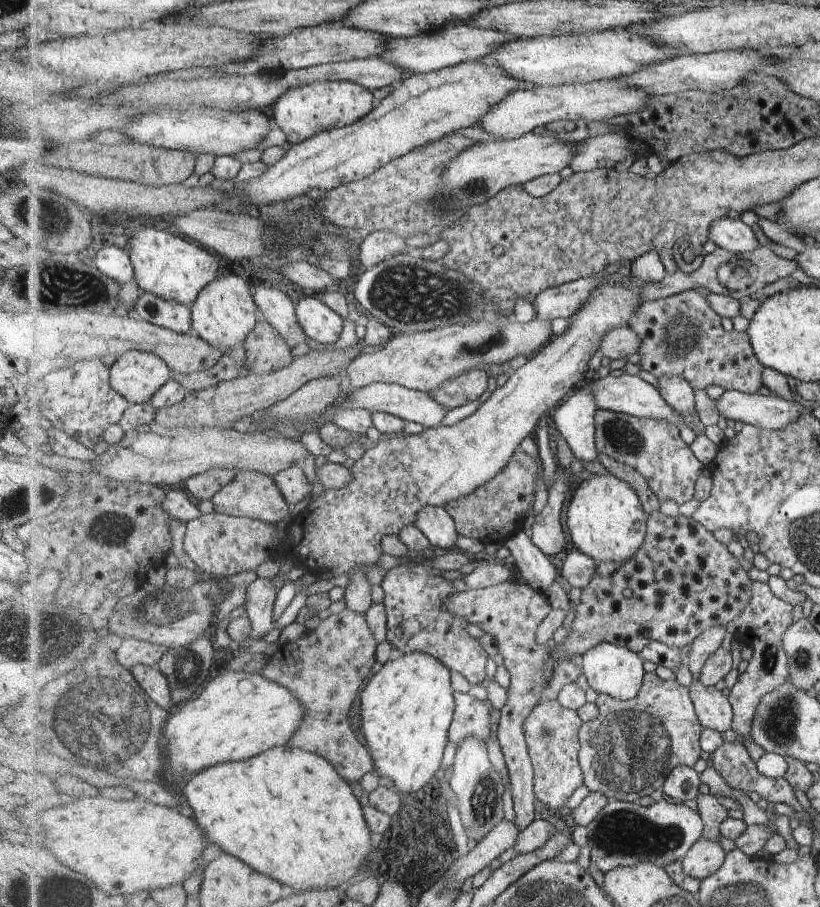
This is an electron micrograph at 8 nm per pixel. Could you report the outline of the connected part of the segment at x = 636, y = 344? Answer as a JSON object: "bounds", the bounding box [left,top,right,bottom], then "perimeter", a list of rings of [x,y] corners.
{"bounds":[601,326,641,360],"perimeter":[[[624,326],[605,336],[605,342],[601,344],[601,355],[611,360],[632,358],[641,350],[641,344],[641,336],[630,326]]]}

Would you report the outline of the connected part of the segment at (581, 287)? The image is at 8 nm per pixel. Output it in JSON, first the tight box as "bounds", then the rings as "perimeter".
{"bounds":[535,274,606,322],"perimeter":[[[606,274],[594,275],[567,283],[558,287],[553,287],[541,292],[535,302],[536,319],[541,322],[549,322],[555,318],[571,319],[575,312],[589,300],[589,294],[601,286]]]}

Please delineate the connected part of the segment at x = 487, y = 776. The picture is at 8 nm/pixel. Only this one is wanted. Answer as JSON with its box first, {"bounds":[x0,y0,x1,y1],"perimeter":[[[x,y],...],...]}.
{"bounds":[449,736,505,840],"perimeter":[[[475,736],[463,740],[457,748],[455,759],[453,761],[452,777],[449,780],[451,789],[454,791],[456,798],[459,801],[460,816],[462,817],[462,824],[466,827],[469,835],[473,835],[475,840],[485,838],[499,822],[503,822],[505,812],[503,812],[503,782],[501,776],[493,769],[489,754],[487,754],[487,741],[479,740]]]}

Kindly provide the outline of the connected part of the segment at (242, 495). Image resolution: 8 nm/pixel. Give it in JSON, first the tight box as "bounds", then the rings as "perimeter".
{"bounds":[212,469,289,524],"perimeter":[[[241,469],[233,480],[225,485],[212,498],[213,510],[233,516],[246,516],[259,519],[267,524],[287,523],[289,514],[287,500],[274,477],[265,473]]]}

